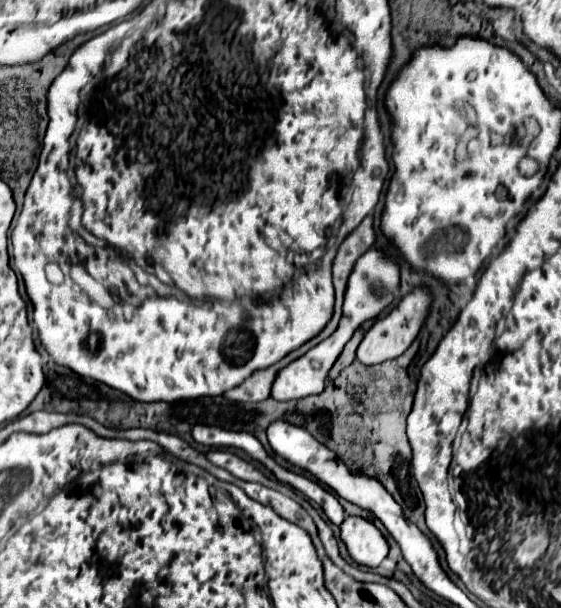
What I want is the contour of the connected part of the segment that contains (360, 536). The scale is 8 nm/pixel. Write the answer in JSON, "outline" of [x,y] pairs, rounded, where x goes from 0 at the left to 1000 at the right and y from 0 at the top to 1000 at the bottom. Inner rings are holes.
{"outline":[[[642,849],[613,852],[606,862],[606,885],[635,928],[670,934],[692,911],[692,895],[677,872]]]}

